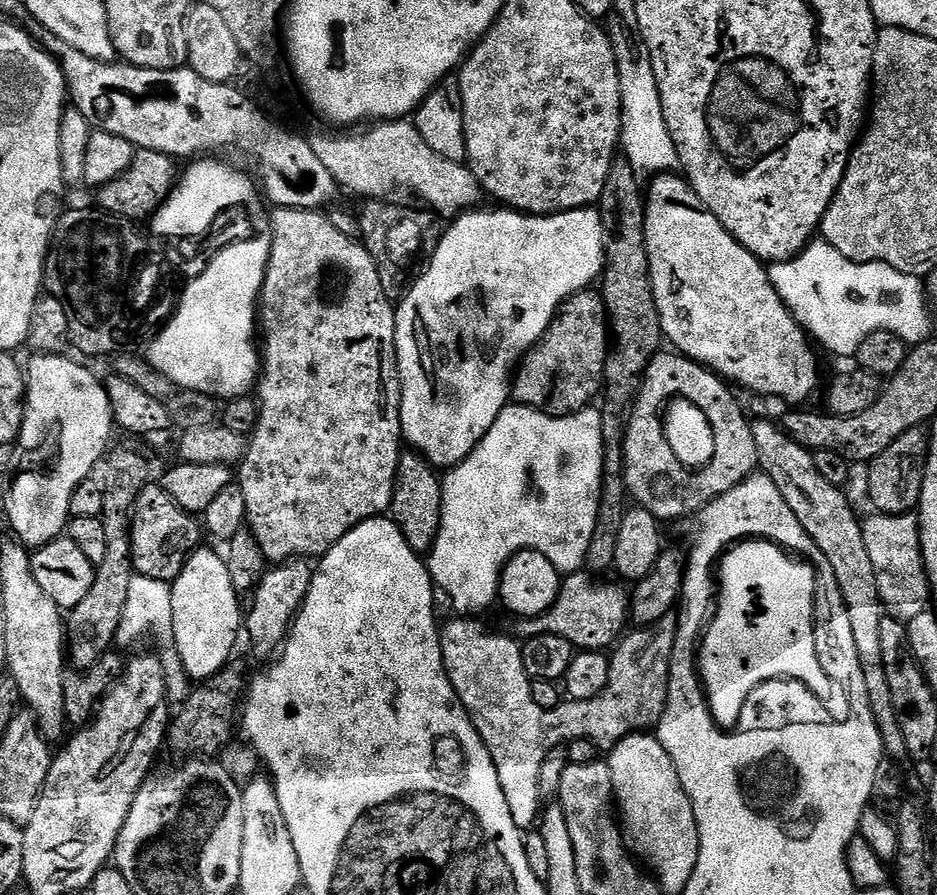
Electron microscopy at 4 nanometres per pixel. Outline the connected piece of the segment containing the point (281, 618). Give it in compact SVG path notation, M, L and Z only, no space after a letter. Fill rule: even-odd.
M297 558L285 560L269 567L260 579L260 585L251 593L252 605L246 608L246 634L256 643L260 652L268 652L271 648L279 649L283 645L292 621L300 613L306 594L310 590L313 565L307 559Z

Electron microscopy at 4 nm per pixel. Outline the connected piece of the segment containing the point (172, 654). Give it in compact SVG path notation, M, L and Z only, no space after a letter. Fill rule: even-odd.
M133 575L130 578L130 594L126 597L126 610L122 610L120 630L116 633L116 644L136 644L147 636L153 636L159 649L158 655L164 667L164 681L169 697L176 702L183 701L190 691L190 679L184 672L178 650L173 647L174 611L171 606L172 584L166 580L155 580Z

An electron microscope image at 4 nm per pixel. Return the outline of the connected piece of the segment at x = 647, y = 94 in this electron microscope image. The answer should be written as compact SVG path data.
M621 55L618 60L618 74L620 75L620 144L622 145L623 159L627 160L637 174L643 174L643 172L668 174L679 169L678 150L668 133L666 118L662 114L662 98L658 94L658 82L654 78L654 70L647 55Z

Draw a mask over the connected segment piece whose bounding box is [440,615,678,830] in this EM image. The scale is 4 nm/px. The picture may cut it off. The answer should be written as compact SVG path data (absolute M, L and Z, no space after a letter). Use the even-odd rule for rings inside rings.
M675 615L662 618L658 623L652 624L648 628L636 628L635 630L629 631L627 635L615 645L614 651L611 653L608 661L608 681L604 689L601 690L595 698L592 700L568 700L567 702L561 702L554 710L542 710L542 706L538 706L538 702L534 702L534 698L532 697L532 681L529 680L526 670L522 666L521 645L517 643L511 635L509 635L510 637L499 636L498 633L491 632L486 625L479 624L479 622L476 621L479 619L476 618L456 619L460 620L452 620L448 625L443 625L443 627L440 628L440 645L444 651L444 668L448 672L450 682L454 686L454 690L458 694L462 706L468 712L468 717L472 719L472 725L478 730L482 742L486 746L486 750L490 750L490 758L498 770L498 782L502 786L502 794L506 794L506 806L510 806L510 814L514 814L514 822L521 830L531 829L533 825L537 823L538 815L541 813L542 797L539 792L539 770L542 769L543 759L546 758L546 754L551 748L556 745L563 745L567 738L568 740L590 740L595 743L597 749L608 750L622 738L631 736L634 732L644 732L645 730L655 729L656 725L660 723L660 719L664 713L664 703L668 697L668 672L672 668L672 651L674 650L676 630L678 627L678 620Z

